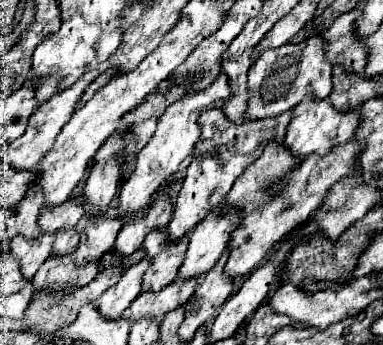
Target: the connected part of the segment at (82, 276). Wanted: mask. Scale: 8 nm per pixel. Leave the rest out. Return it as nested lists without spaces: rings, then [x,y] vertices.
[[[51,255],[33,277],[35,289],[63,293],[71,285],[85,285],[99,273],[99,259],[83,267],[75,265],[75,255]]]

